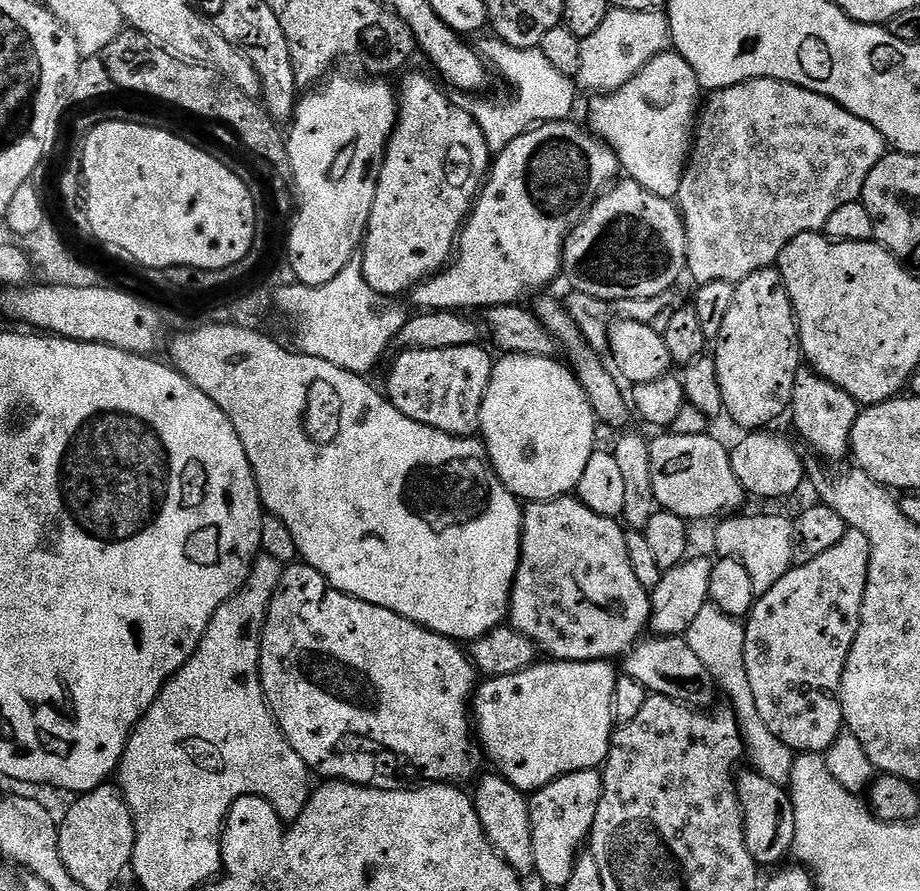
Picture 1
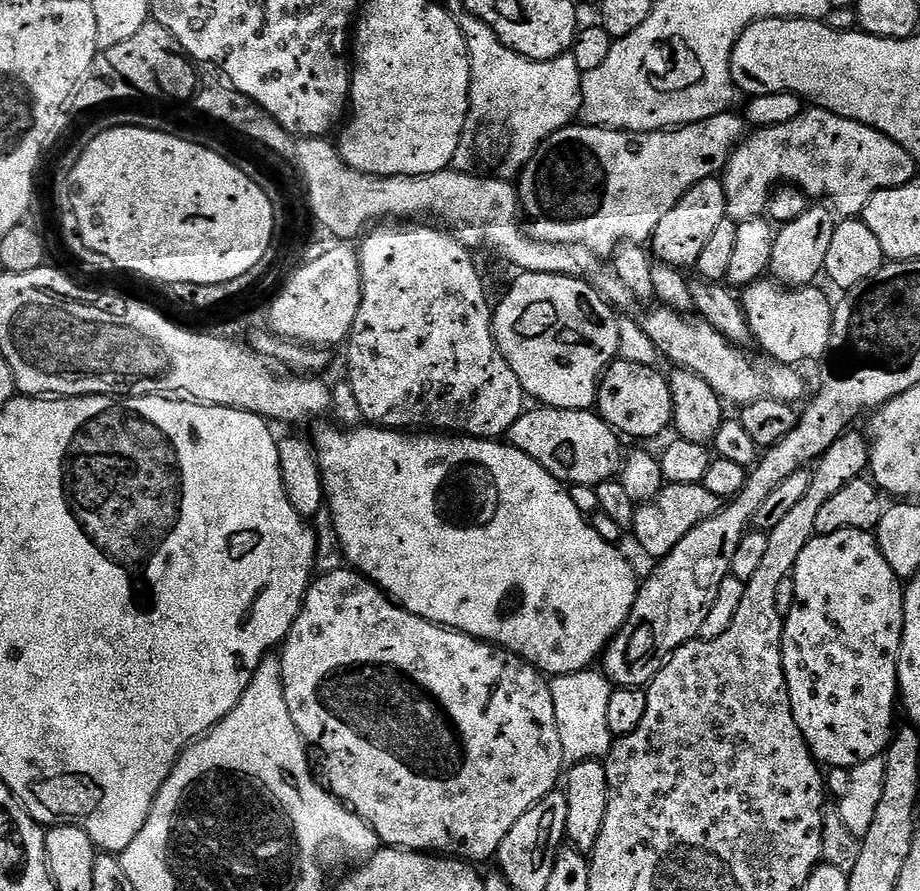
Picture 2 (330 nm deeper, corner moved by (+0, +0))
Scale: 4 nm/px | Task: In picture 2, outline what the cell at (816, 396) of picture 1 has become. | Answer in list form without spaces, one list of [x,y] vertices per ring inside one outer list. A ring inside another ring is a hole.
[[[768,278],[743,289],[744,317],[752,331],[752,340],[760,343],[761,350],[775,363],[800,366],[803,360],[816,360],[827,353],[834,304],[818,289],[786,288]]]

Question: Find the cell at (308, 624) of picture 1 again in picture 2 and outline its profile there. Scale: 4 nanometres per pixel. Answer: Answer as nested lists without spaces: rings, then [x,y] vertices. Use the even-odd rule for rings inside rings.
[[[343,567],[325,576],[317,575],[309,584],[300,613],[294,618],[288,637],[278,652],[284,697],[294,726],[305,745],[312,747],[313,744],[320,751],[324,759],[323,779],[332,795],[352,809],[356,820],[372,827],[381,845],[410,852],[443,854],[465,862],[488,860],[491,856],[493,859],[499,853],[502,838],[506,838],[510,826],[514,826],[514,822],[518,822],[518,818],[522,818],[530,806],[557,791],[562,780],[562,768],[554,751],[554,742],[559,738],[554,700],[545,673],[539,672],[533,664],[527,664],[522,657],[507,652],[505,648],[486,644],[483,640],[454,632],[451,628],[441,628],[439,624],[410,614],[385,596],[384,591],[367,576],[360,575],[351,567]]]

